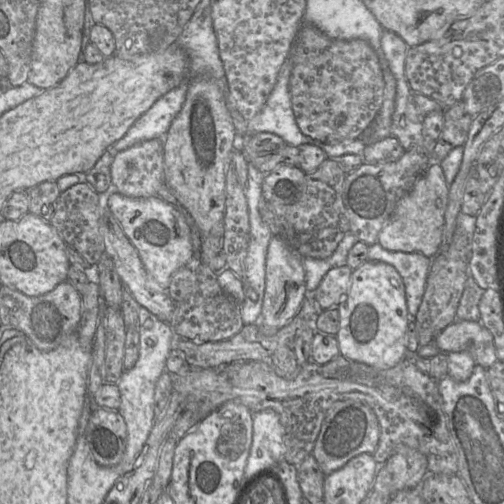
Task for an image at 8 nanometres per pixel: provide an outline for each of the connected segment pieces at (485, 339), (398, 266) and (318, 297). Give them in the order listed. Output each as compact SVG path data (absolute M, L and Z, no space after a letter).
M455 320L434 339L443 353L467 351L476 364L488 369L498 361L492 334L480 321Z
M376 242L369 245L367 259L388 263L400 274L405 287L408 320L414 323L425 292L432 258L420 252L388 251Z
M347 264L328 270L316 290L311 293L320 310L337 308L349 289L352 271Z

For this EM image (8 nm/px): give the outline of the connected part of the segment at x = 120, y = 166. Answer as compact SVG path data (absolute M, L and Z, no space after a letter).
M163 138L138 143L118 152L111 165L111 180L117 192L132 198L158 197L157 193L165 183Z

